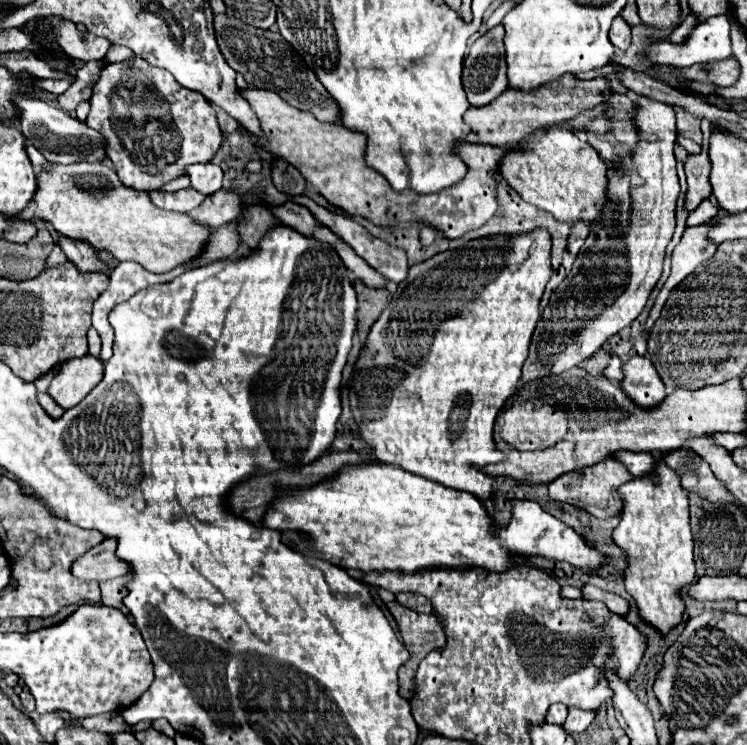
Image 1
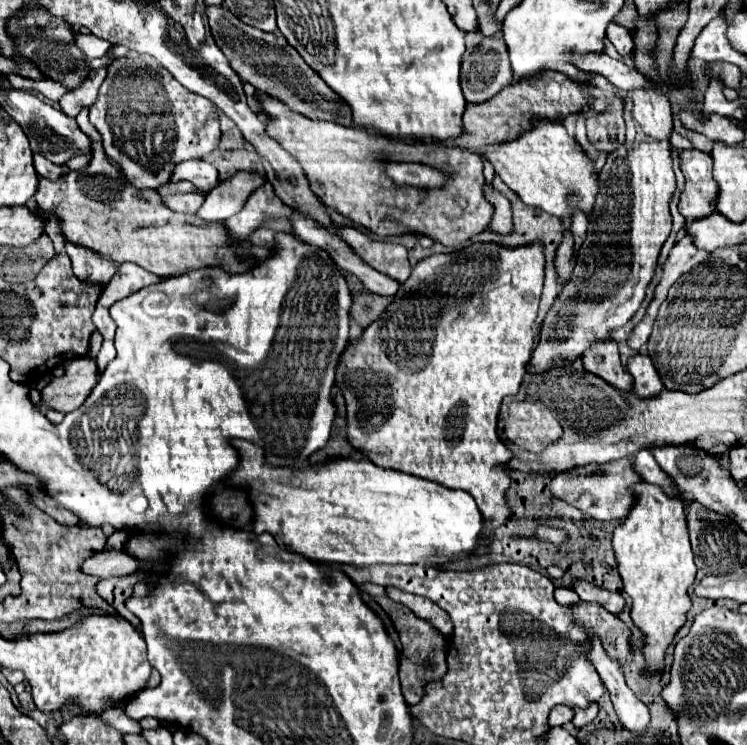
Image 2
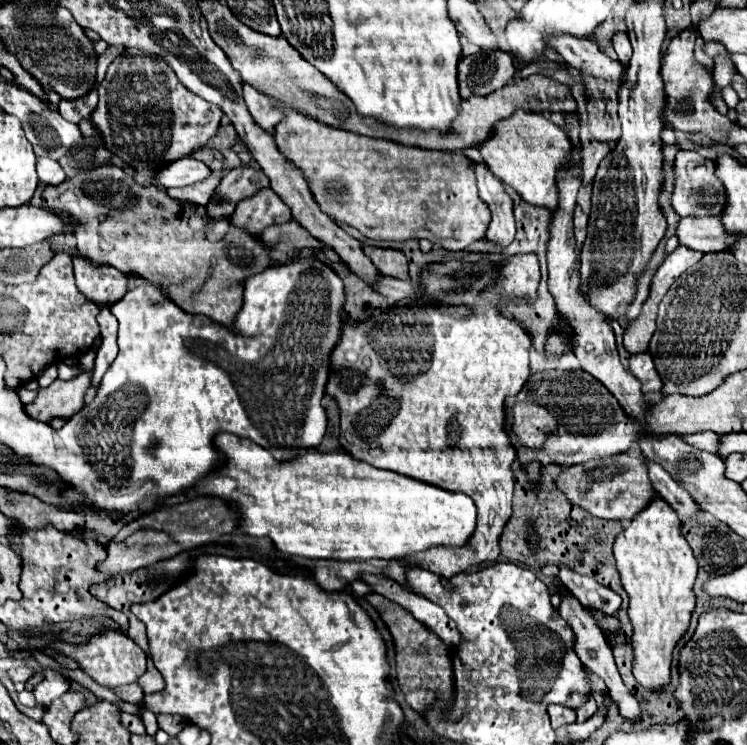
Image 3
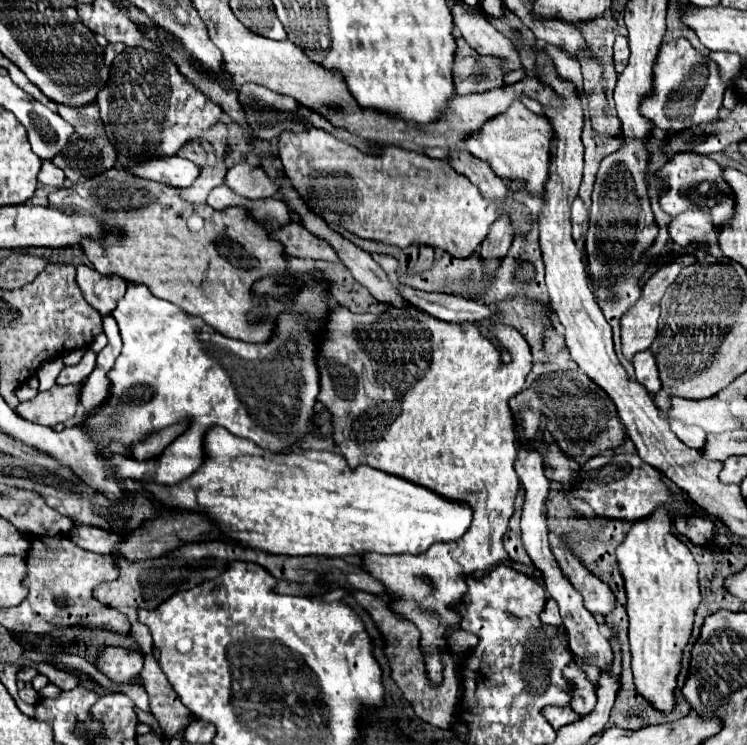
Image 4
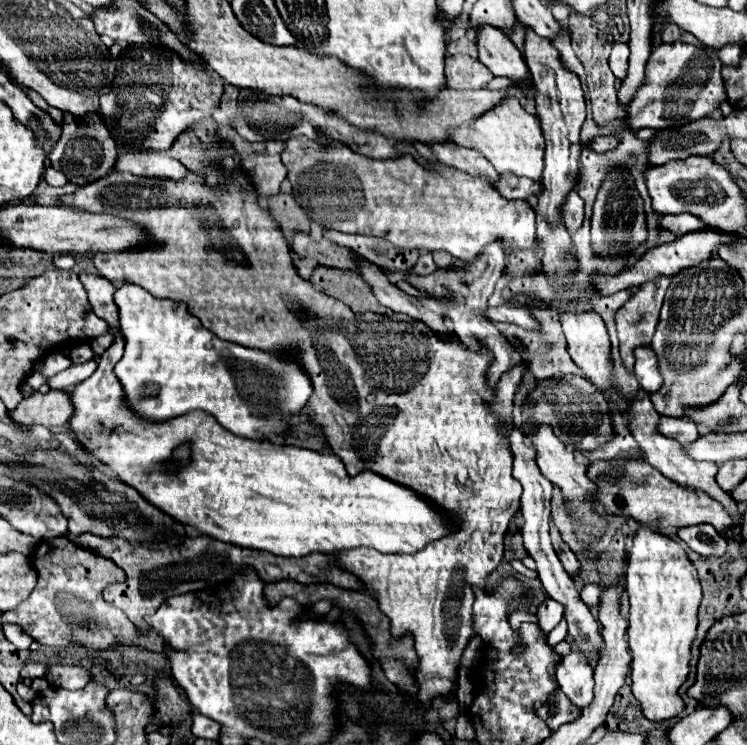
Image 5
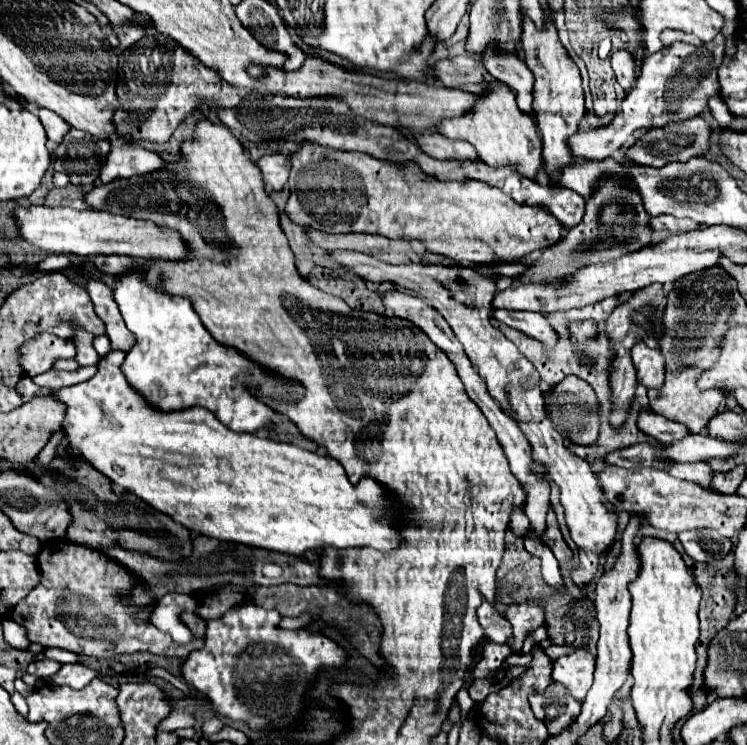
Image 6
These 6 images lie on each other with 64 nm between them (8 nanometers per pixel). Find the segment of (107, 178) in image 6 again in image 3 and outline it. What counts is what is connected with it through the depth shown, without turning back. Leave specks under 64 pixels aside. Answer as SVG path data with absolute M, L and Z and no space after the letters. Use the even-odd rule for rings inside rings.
M190 156L178 158L174 162L162 164L156 170L156 182L164 188L174 188L174 186L188 186L194 182L200 182L210 176L210 168Z

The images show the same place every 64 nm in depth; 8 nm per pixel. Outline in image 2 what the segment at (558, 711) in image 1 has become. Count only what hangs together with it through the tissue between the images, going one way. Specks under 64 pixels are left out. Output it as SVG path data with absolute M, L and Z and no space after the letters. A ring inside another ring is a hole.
M554 706L550 710L550 726L564 726L564 724L570 724L574 716L574 710L568 708L568 706Z

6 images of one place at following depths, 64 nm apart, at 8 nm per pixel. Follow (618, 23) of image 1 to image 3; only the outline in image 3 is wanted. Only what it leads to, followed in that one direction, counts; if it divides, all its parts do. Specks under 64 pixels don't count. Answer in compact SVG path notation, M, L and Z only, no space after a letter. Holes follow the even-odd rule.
M616 32L614 38L612 38L612 44L614 44L614 50L618 54L618 62L622 66L628 66L628 60L632 56L632 46L630 46L628 34L626 32Z

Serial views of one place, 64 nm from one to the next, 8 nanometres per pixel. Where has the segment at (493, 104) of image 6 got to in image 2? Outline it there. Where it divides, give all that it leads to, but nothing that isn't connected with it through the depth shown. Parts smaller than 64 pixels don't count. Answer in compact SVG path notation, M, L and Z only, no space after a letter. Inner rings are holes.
M532 120L528 132L522 132L516 140L502 142L496 148L488 148L484 158L494 166L502 182L528 206L536 206L562 220L570 218L576 210L590 214L594 208L598 192L598 176L592 170L594 162L588 160L580 144L568 136L562 124L552 120Z

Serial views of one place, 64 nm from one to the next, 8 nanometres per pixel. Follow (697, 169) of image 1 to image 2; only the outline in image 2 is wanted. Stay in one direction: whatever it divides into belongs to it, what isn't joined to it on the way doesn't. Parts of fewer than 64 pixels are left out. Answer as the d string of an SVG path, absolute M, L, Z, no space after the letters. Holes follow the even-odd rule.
M684 150L680 154L680 170L684 172L684 190L678 210L686 220L706 218L716 212L718 184L712 178L712 158L700 150Z

